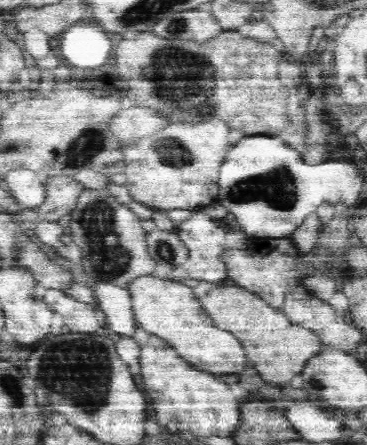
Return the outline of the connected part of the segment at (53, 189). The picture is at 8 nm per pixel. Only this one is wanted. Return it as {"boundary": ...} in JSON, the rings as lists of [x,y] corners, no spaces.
{"boundary":[[[57,176],[47,181],[47,199],[41,205],[41,215],[49,221],[61,219],[61,215],[71,213],[78,202],[79,196],[86,187],[74,176]]]}

